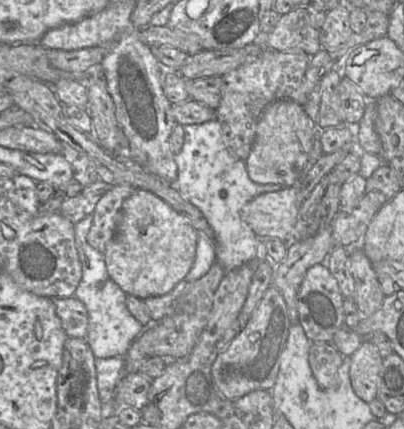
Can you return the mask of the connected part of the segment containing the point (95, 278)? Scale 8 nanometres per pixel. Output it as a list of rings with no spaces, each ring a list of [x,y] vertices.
[[[89,214],[75,224],[75,245],[82,267],[82,277],[75,296],[88,311],[87,342],[95,358],[124,357],[143,325],[129,312],[126,305],[126,293],[110,278],[104,260],[104,254],[87,242],[87,235],[93,222]]]

